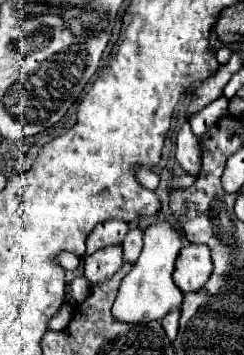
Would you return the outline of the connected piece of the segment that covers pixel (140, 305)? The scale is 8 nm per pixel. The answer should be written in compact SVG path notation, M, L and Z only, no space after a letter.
M156 220L152 226L144 232L144 248L132 270L124 276L120 284L120 292L116 296L116 302L112 306L114 320L122 320L128 324L148 324L152 320L164 318L170 310L178 308L182 304L184 294L172 280L174 262L178 258L178 252L182 248L180 232L168 224Z

